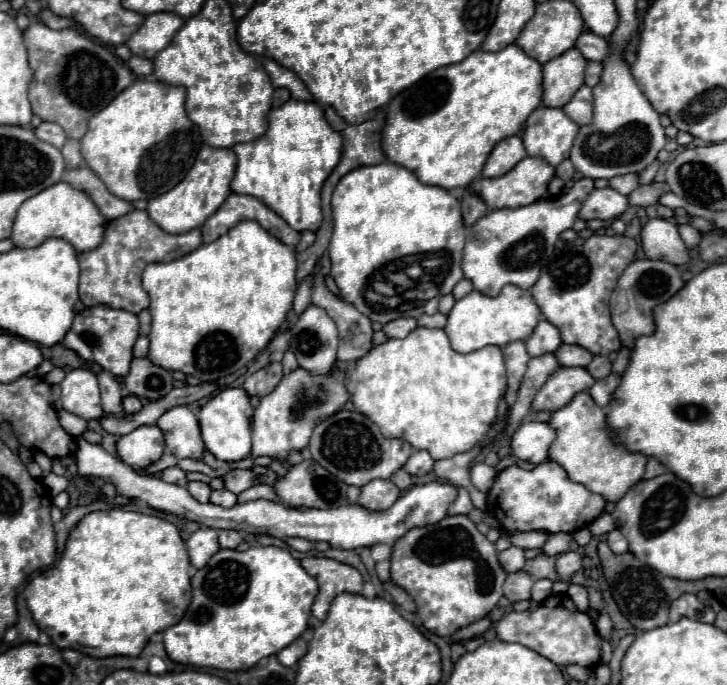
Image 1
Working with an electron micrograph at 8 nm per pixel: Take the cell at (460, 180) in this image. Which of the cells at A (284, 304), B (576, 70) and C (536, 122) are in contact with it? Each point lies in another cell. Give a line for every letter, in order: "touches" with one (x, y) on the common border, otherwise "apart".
A: apart
B: touches (541, 84)
C: touches (529, 116)

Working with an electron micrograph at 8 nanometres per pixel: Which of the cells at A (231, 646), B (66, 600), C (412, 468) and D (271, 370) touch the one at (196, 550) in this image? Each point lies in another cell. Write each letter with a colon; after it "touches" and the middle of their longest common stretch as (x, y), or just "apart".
A: touches (208, 560)
B: touches (188, 555)
C: apart
D: apart

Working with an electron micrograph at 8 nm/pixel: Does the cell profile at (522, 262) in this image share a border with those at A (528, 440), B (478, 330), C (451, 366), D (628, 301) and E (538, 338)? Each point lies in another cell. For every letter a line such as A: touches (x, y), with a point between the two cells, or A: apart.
A: apart
B: touches (500, 289)
C: apart
D: apart
E: apart

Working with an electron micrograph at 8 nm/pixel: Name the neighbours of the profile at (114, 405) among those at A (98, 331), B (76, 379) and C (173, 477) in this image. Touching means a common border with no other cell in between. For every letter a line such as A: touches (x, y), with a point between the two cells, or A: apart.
A: touches (110, 374)
B: touches (100, 394)
C: apart

